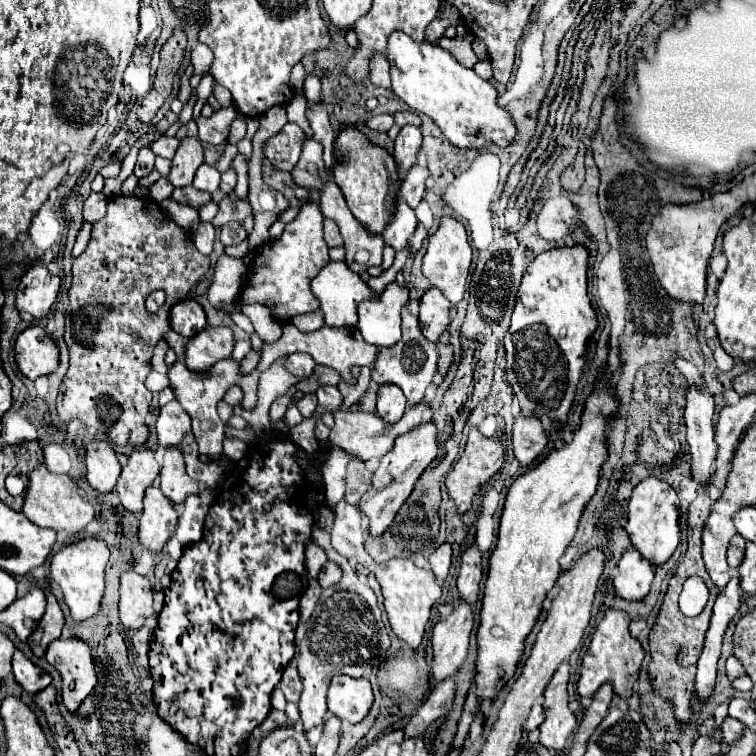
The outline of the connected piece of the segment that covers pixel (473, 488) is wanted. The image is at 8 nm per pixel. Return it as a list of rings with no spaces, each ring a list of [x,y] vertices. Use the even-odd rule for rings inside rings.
[[[472,427],[470,435],[468,435],[468,443],[464,447],[464,453],[460,455],[454,469],[446,477],[446,487],[448,487],[448,493],[458,507],[458,513],[466,513],[472,507],[474,497],[488,483],[488,479],[498,473],[498,469],[502,465],[504,465],[504,447],[502,447],[502,443],[496,441],[496,439],[484,437],[476,427]]]

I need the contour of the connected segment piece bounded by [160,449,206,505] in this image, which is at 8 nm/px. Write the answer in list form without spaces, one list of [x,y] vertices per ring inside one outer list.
[[[166,449],[160,469],[160,489],[174,505],[180,505],[190,493],[204,491],[206,485],[186,475],[182,453],[178,453],[178,449]]]

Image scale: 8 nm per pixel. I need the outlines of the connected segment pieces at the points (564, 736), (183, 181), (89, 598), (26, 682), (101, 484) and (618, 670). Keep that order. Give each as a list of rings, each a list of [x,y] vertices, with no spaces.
[[[562,663],[544,691],[546,719],[540,725],[540,743],[556,751],[566,747],[570,735],[576,729],[576,717],[568,709],[568,693],[566,693],[568,679],[570,679],[570,665]]]
[[[186,137],[182,139],[174,159],[172,159],[172,169],[168,175],[168,181],[174,187],[188,187],[192,185],[194,173],[198,171],[198,167],[204,163],[204,153],[202,153],[202,145],[198,139]]]
[[[86,537],[58,551],[50,561],[50,577],[60,585],[64,593],[64,603],[70,609],[74,621],[86,621],[100,609],[100,599],[104,595],[104,567],[108,563],[110,551],[102,539]]]
[[[22,651],[14,653],[12,667],[14,667],[14,679],[16,679],[16,683],[26,693],[34,695],[34,693],[46,689],[52,683],[52,677],[46,671],[42,671],[40,667],[36,667]]]
[[[94,439],[86,447],[86,479],[98,493],[112,493],[120,477],[120,463],[108,441]]]
[[[616,609],[606,611],[582,659],[582,671],[580,671],[580,681],[578,681],[580,697],[592,697],[604,683],[612,683],[614,695],[622,699],[628,699],[634,693],[634,683],[640,677],[640,667],[642,667],[644,657],[642,657],[640,641],[634,639],[628,631],[628,623],[630,623],[628,613],[616,611]]]

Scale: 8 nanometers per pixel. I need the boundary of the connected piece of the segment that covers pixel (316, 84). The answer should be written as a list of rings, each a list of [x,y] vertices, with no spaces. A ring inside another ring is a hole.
[[[306,75],[304,95],[306,95],[308,105],[312,105],[312,103],[316,103],[320,99],[320,79],[316,75]]]

